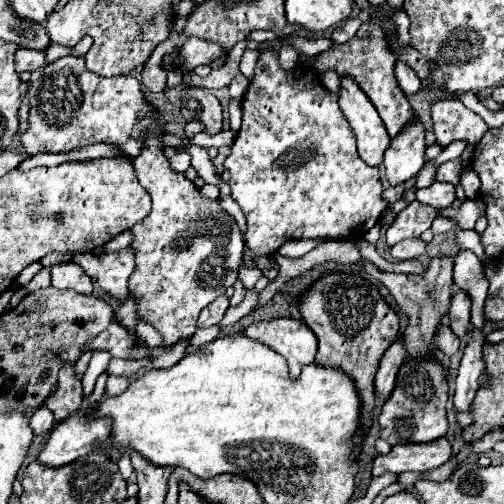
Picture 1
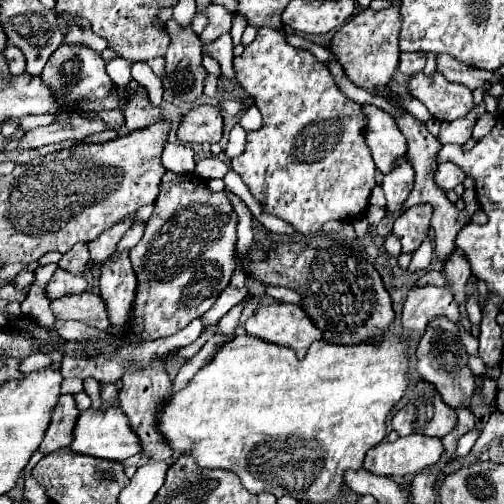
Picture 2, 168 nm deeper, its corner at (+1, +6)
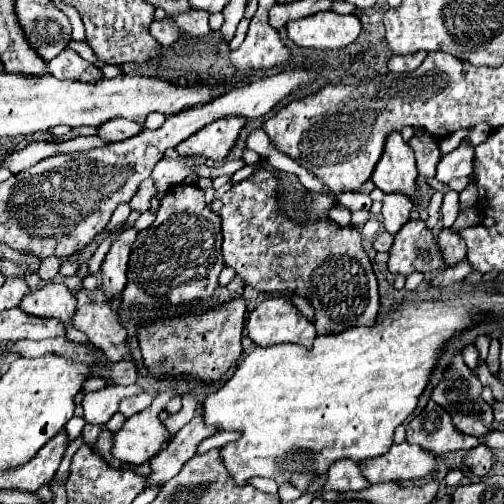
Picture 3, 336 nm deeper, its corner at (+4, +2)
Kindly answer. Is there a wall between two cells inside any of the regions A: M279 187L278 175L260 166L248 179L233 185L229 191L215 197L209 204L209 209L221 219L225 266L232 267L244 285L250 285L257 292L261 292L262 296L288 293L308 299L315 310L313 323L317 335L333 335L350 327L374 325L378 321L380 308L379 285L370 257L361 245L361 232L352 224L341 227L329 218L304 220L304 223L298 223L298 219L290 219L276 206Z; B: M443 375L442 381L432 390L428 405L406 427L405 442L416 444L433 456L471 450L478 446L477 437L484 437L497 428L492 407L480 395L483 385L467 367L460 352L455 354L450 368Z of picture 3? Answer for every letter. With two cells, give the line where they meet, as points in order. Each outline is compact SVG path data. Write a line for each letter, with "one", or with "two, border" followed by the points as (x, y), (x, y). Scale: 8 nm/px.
A: one
B: two, border (431, 400), (447, 410), (452, 422), (462, 432), (476, 437)

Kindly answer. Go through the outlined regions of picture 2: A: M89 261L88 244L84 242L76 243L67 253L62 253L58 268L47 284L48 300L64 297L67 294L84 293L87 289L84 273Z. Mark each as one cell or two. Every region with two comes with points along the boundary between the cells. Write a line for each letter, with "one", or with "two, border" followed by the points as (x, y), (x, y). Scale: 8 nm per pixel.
A: two, border (58, 267), (61, 266), (83, 274)

